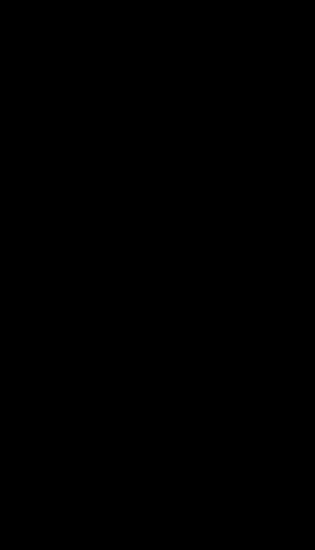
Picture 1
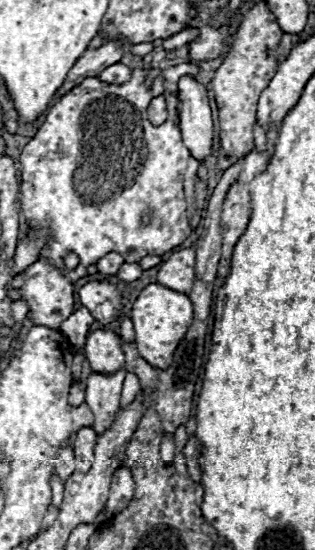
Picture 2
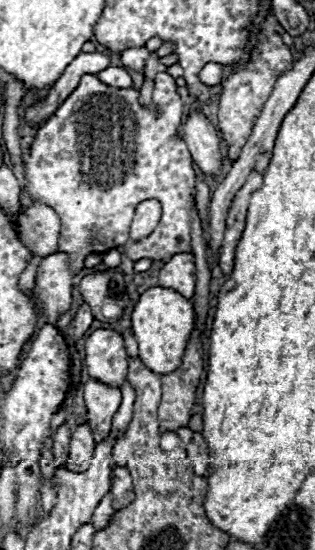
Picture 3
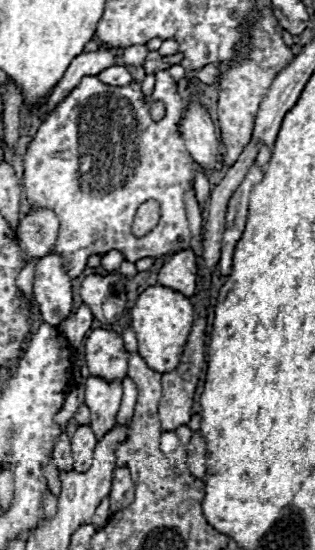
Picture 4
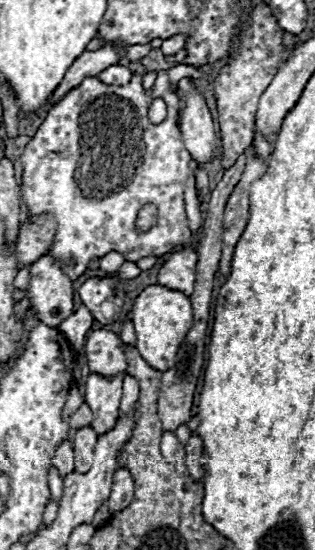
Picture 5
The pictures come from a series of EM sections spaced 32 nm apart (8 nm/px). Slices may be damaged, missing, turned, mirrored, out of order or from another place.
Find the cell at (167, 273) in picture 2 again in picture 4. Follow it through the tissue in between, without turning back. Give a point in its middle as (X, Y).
(181, 274)

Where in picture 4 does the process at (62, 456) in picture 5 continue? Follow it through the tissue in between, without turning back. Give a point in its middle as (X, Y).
(62, 457)

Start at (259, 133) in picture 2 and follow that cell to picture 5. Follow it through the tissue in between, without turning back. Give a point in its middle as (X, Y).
(263, 147)

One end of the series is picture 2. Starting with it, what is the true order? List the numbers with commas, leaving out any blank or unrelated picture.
2, 5, 4, 3

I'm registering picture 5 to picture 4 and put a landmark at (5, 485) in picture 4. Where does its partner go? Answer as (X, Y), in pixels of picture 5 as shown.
(5, 485)

